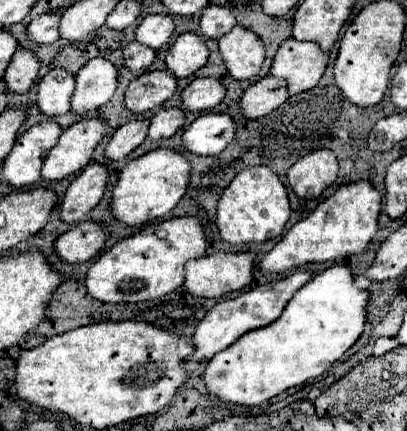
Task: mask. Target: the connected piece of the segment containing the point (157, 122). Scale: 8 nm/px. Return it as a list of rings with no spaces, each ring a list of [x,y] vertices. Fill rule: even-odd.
[[[164,108],[160,110],[152,120],[148,128],[148,138],[154,142],[162,142],[170,136],[174,136],[182,124],[184,124],[184,110],[180,108]]]

